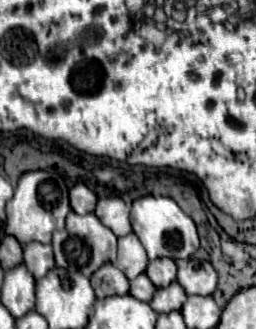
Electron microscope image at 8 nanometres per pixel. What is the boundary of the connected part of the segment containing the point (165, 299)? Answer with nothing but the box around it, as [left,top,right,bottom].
[150,281,186,313]

